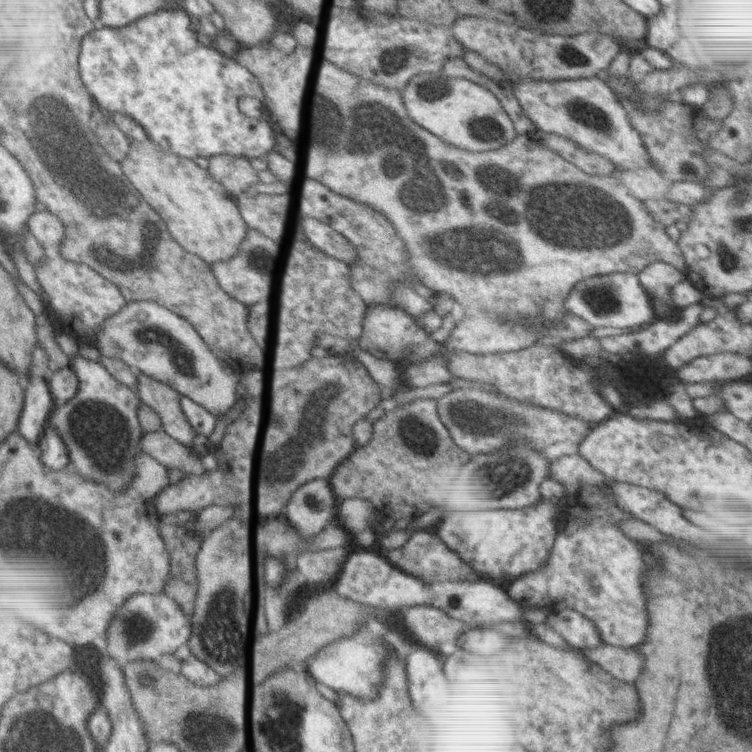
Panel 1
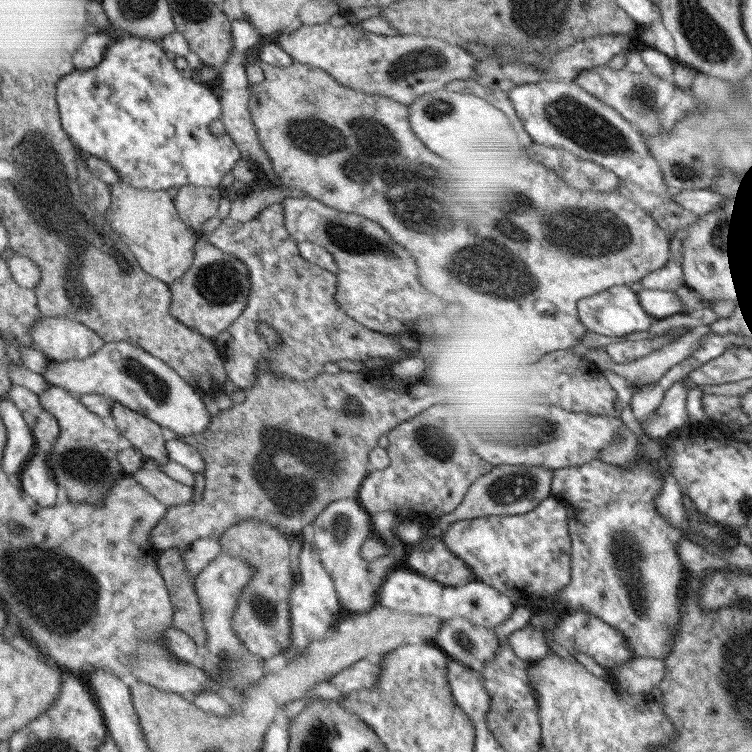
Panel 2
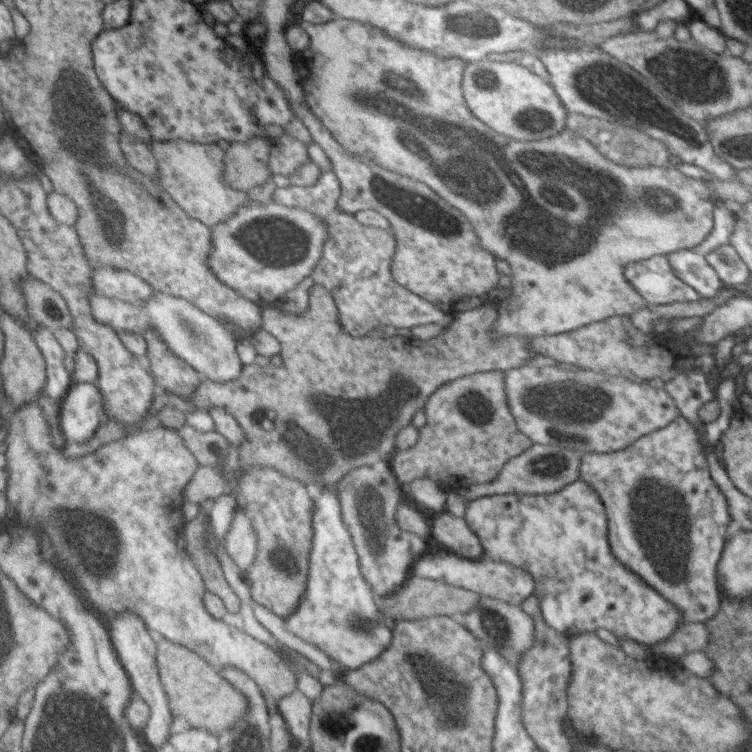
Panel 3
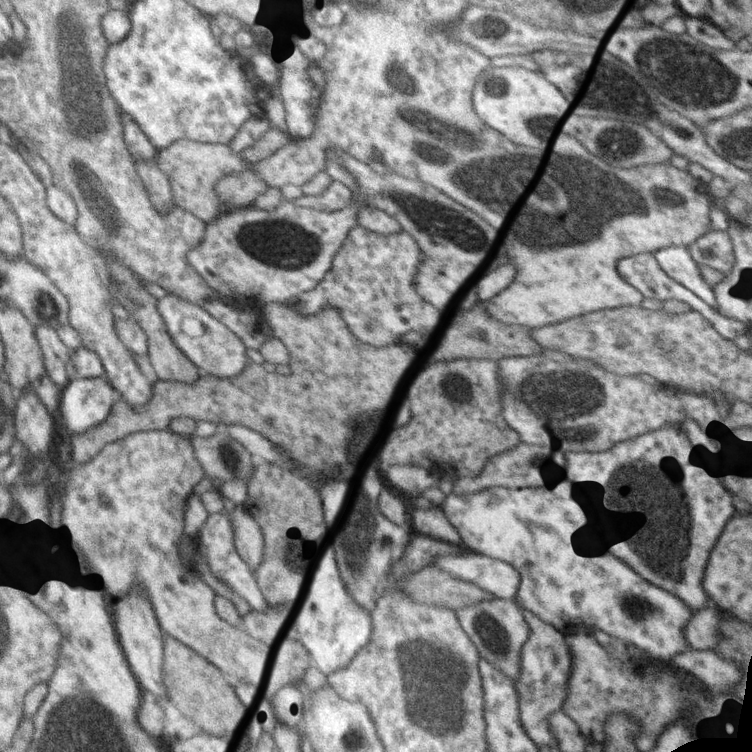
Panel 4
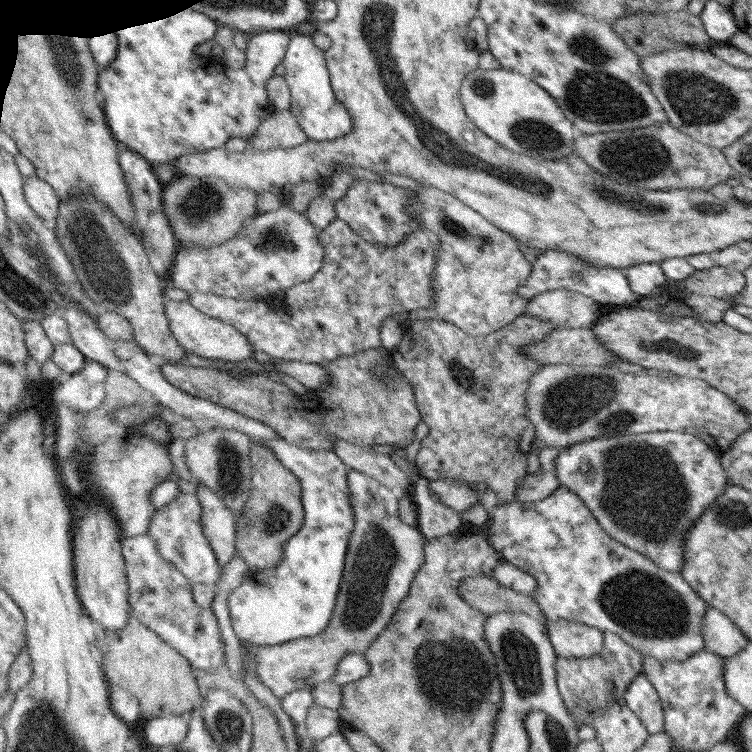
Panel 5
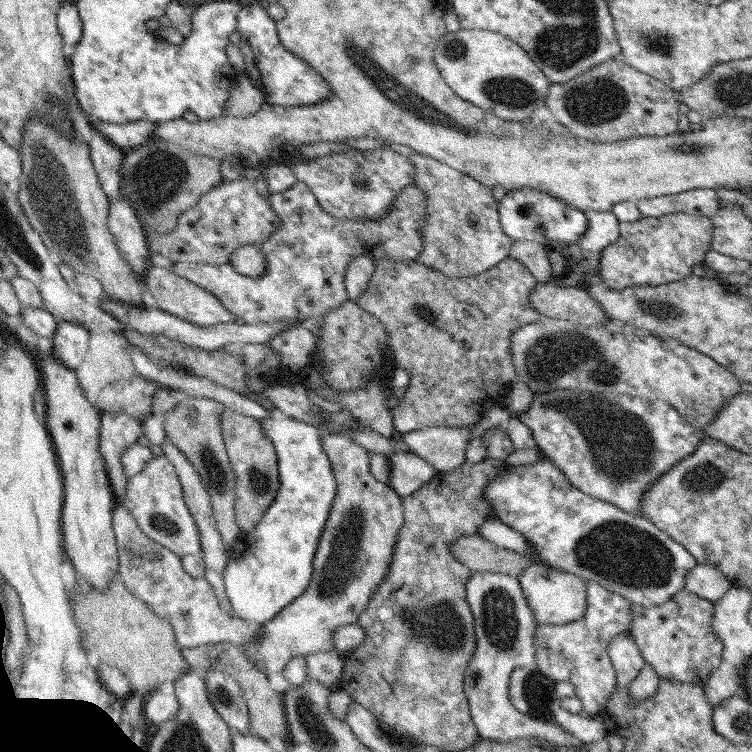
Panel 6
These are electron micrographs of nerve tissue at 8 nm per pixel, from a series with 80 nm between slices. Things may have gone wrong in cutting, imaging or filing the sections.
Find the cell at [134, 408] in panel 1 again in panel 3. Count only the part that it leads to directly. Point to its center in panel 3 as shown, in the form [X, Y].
[56, 256]

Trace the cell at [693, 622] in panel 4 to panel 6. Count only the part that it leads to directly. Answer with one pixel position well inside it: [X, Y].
[708, 583]

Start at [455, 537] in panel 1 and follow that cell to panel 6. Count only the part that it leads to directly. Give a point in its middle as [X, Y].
[589, 538]

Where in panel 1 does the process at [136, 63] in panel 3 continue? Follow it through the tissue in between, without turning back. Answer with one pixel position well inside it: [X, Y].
[146, 64]

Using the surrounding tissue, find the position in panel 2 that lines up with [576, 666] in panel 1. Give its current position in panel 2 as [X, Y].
[593, 675]

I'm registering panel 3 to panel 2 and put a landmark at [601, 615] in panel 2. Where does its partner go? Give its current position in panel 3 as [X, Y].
[634, 586]

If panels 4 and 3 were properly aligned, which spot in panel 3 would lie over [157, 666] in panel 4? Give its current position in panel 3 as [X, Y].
[146, 660]

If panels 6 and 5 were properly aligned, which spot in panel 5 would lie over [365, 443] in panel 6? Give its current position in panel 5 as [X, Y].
[389, 483]

